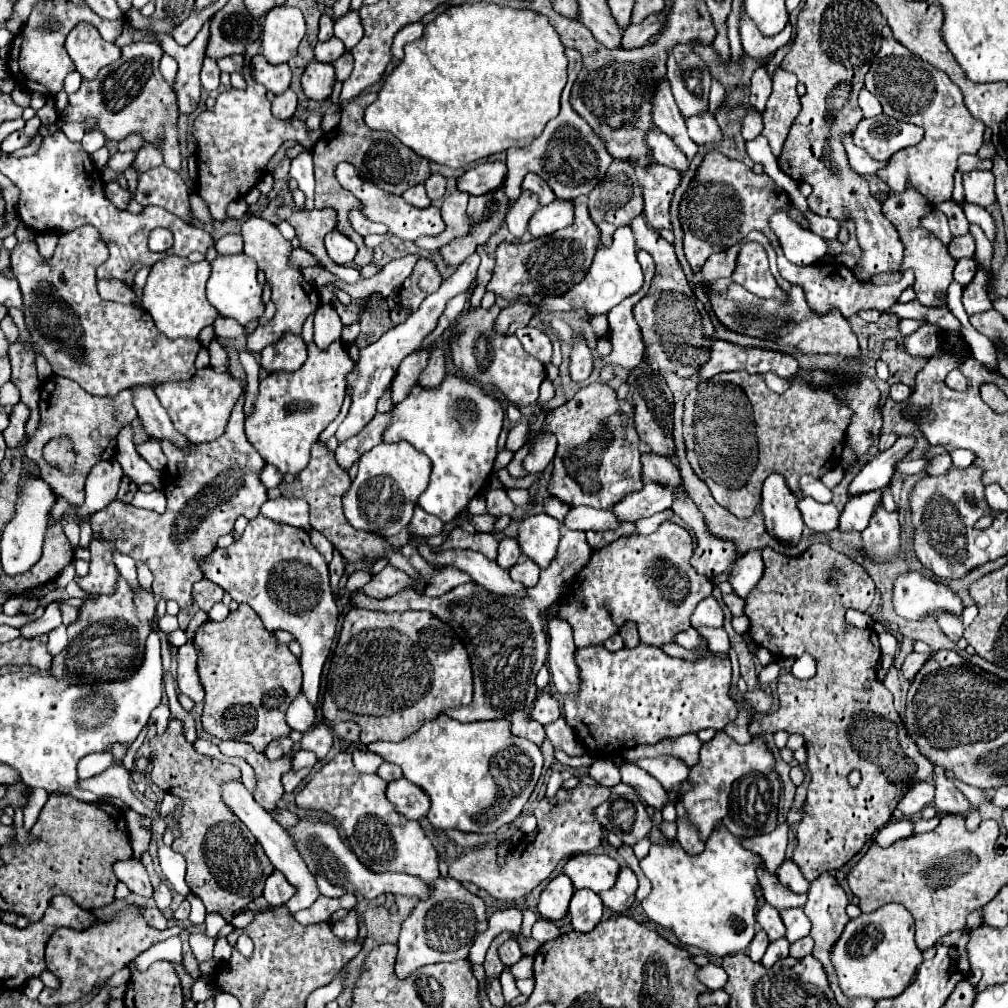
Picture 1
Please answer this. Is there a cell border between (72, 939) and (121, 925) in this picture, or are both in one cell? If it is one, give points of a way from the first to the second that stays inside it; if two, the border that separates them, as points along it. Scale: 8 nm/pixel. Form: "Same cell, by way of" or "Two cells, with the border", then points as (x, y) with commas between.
Same cell, by way of (98, 945)

